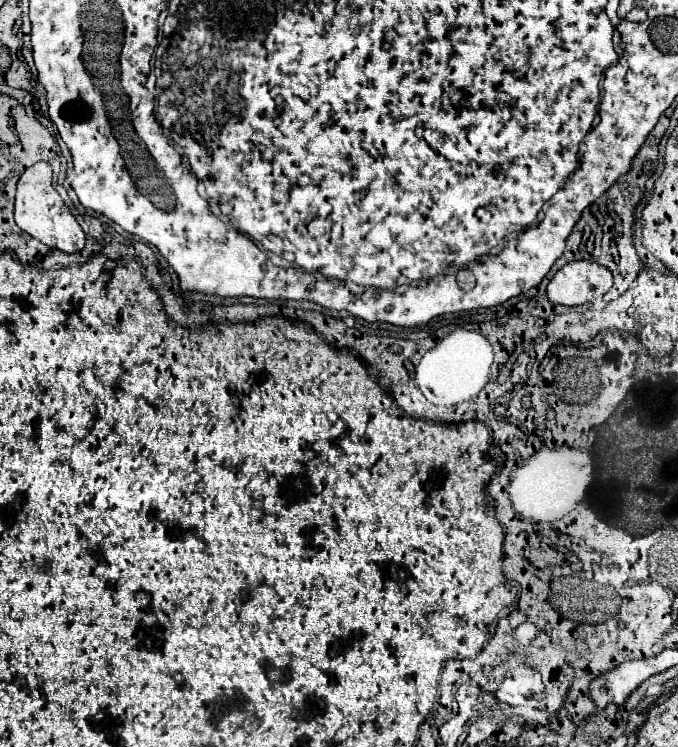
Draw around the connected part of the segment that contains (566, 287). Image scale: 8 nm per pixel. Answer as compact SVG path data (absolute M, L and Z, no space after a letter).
M569 262L547 284L547 296L555 304L579 306L603 296L613 284L611 272L597 262Z

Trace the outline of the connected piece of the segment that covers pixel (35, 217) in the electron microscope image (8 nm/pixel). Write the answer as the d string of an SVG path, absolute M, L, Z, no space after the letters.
M47 162L33 164L19 178L15 194L15 222L21 230L47 244L49 248L57 248L67 254L81 252L85 248L85 232L53 188L53 170Z

